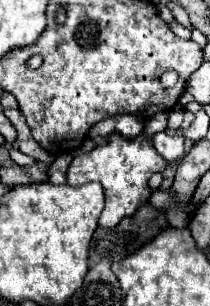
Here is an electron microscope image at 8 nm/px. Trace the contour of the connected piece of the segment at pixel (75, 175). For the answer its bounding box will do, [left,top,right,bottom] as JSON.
[68,132,168,228]

